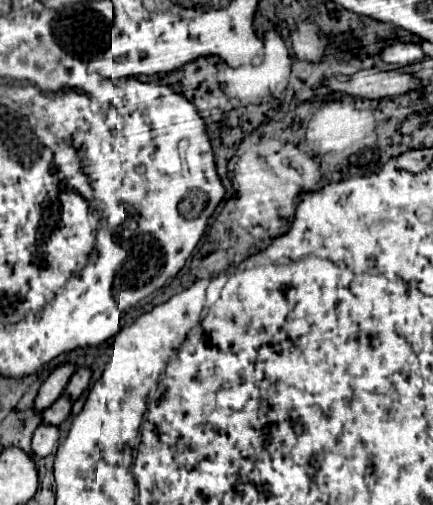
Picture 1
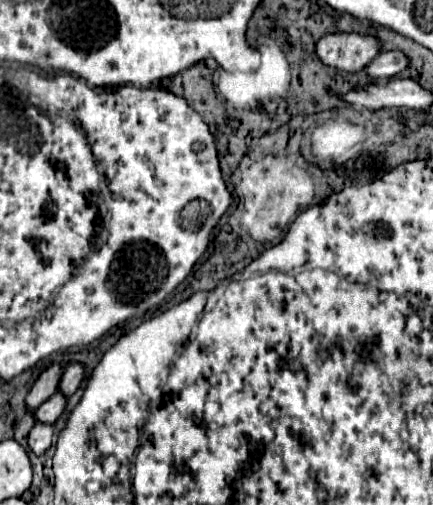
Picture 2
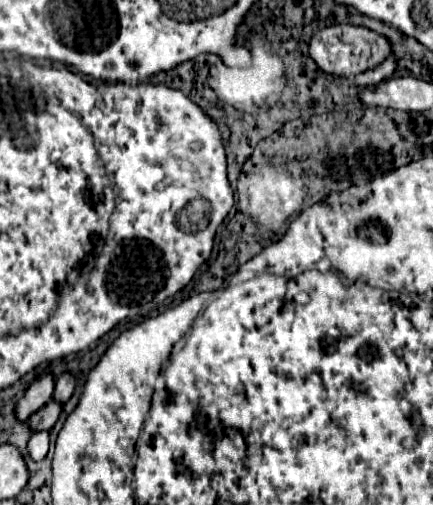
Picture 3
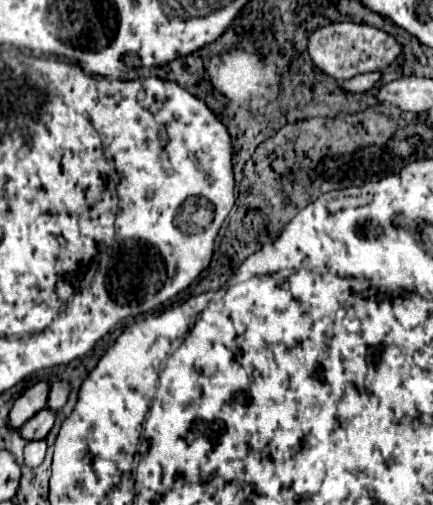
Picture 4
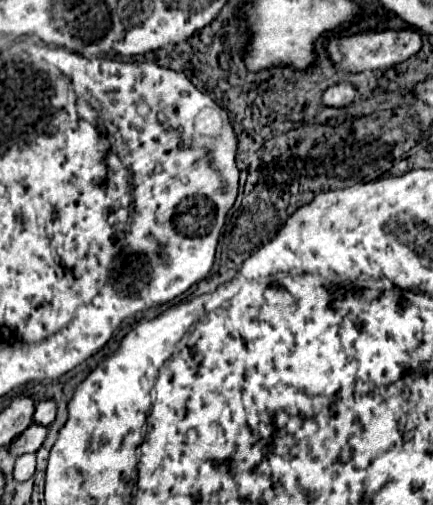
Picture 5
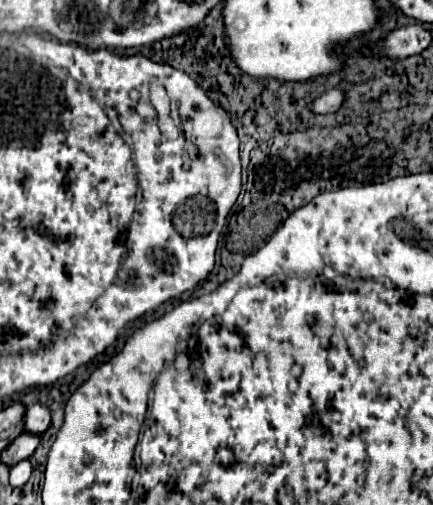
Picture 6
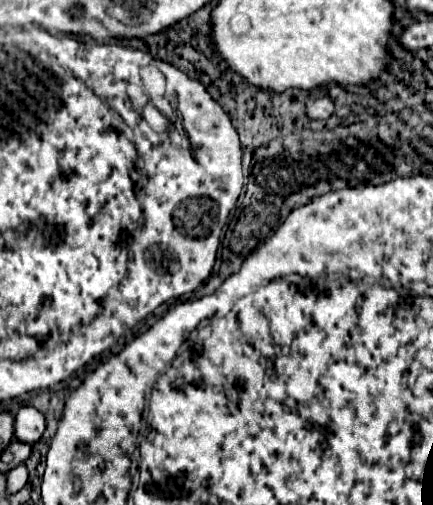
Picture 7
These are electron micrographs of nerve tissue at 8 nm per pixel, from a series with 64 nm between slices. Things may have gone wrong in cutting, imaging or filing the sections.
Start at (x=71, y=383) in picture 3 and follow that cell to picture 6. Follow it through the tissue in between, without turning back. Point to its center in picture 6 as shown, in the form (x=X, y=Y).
(x=37, y=419)

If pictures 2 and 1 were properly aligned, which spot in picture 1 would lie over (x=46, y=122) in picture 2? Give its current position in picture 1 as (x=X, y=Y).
(x=46, y=132)

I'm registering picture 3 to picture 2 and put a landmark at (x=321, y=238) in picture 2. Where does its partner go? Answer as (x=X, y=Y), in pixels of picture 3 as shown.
(x=321, y=238)

